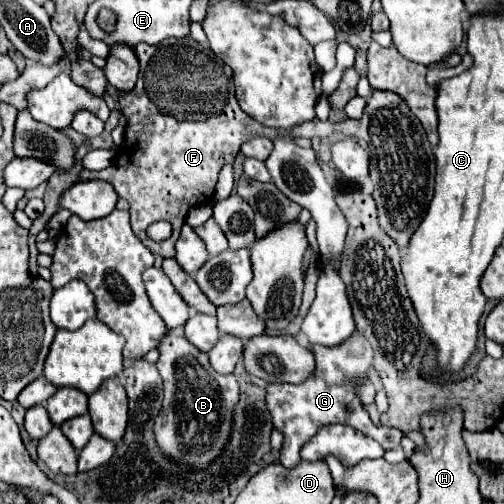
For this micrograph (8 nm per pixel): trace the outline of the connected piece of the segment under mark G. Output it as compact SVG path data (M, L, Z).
M355 332L349 340L345 340L341 348L317 348L317 346L311 348L317 360L317 370L311 376L311 380L305 380L303 384L269 384L267 388L267 404L273 416L273 424L285 434L281 448L281 464L285 464L287 468L299 464L301 446L307 440L311 440L311 436L315 436L319 428L333 422L351 424L355 430L377 440L383 446L383 450L397 448L403 438L403 432L397 428L375 426L369 414L365 412L365 408L361 406L361 402L357 400L353 388L349 388L349 380L353 380L353 376L361 376L361 372L369 376L371 358L373 358L369 342L359 332Z

